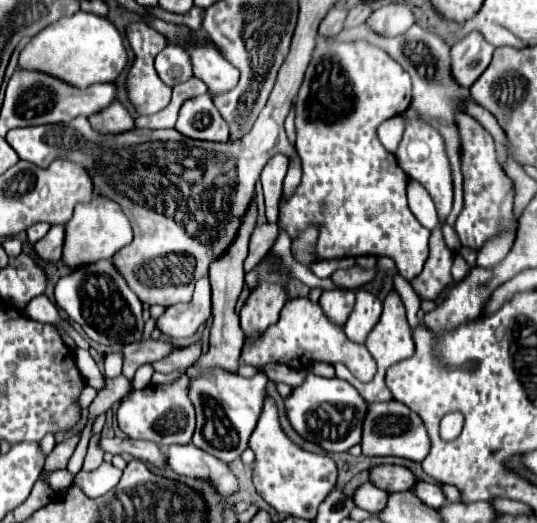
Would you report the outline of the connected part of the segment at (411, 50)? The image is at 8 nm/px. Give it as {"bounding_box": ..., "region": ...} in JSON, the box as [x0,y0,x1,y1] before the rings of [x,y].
{"bounding_box":[337,24,471,224],"region":[[[367,24],[355,26],[355,28],[347,28],[343,30],[337,40],[369,40],[371,44],[383,48],[385,52],[389,52],[411,76],[413,80],[413,100],[411,106],[415,110],[421,112],[421,116],[425,120],[429,120],[445,138],[447,144],[447,156],[451,162],[451,170],[453,170],[453,188],[455,188],[455,200],[453,200],[453,210],[451,214],[445,218],[445,224],[451,224],[456,221],[459,212],[461,212],[461,204],[463,204],[463,174],[461,174],[461,136],[455,124],[455,114],[461,112],[461,104],[465,100],[471,98],[469,88],[457,84],[457,80],[453,80],[451,74],[451,62],[449,62],[449,44],[445,44],[443,38],[439,38],[435,32],[429,32],[417,24],[413,24],[407,32],[403,32],[401,36],[381,36],[377,32],[373,32]]]}

